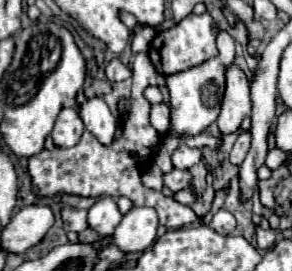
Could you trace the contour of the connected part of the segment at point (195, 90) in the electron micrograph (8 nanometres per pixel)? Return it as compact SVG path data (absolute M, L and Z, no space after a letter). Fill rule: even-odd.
M221 31L217 37L217 57L211 57L203 61L201 65L195 65L187 71L175 73L167 77L167 89L171 93L171 131L169 135L179 135L181 139L187 135L199 135L203 133L219 115L221 99L225 93L225 73L227 67L233 65L235 59L235 41L229 33Z

